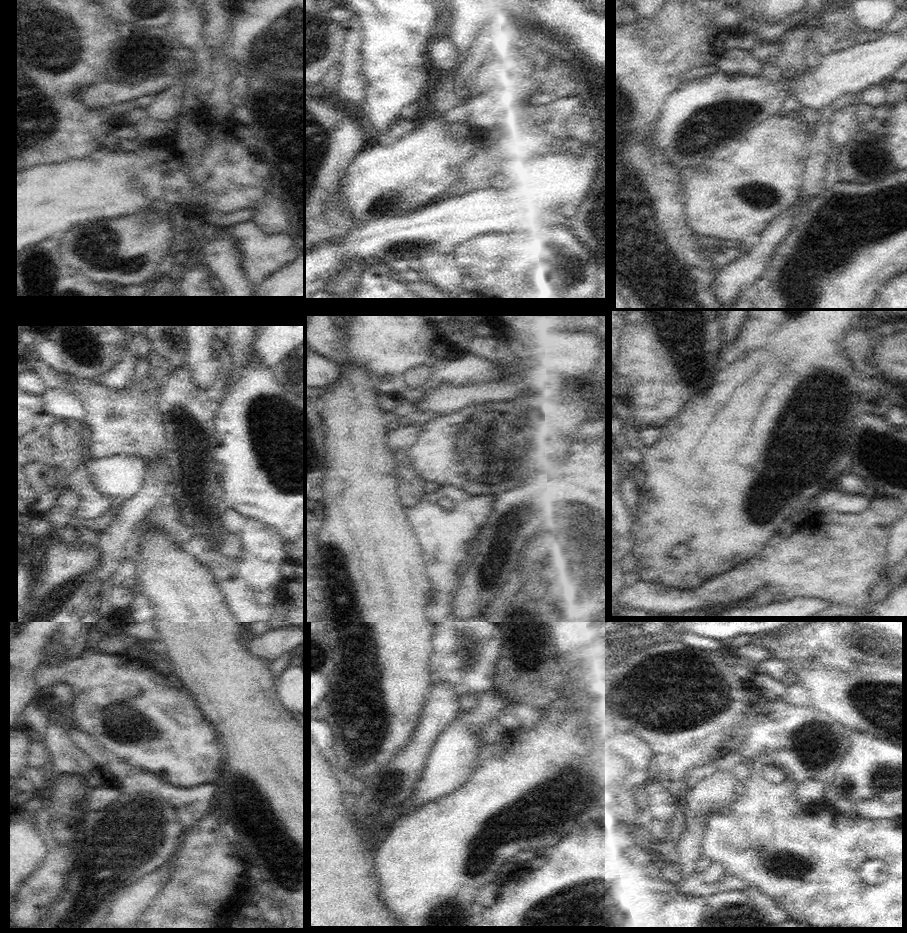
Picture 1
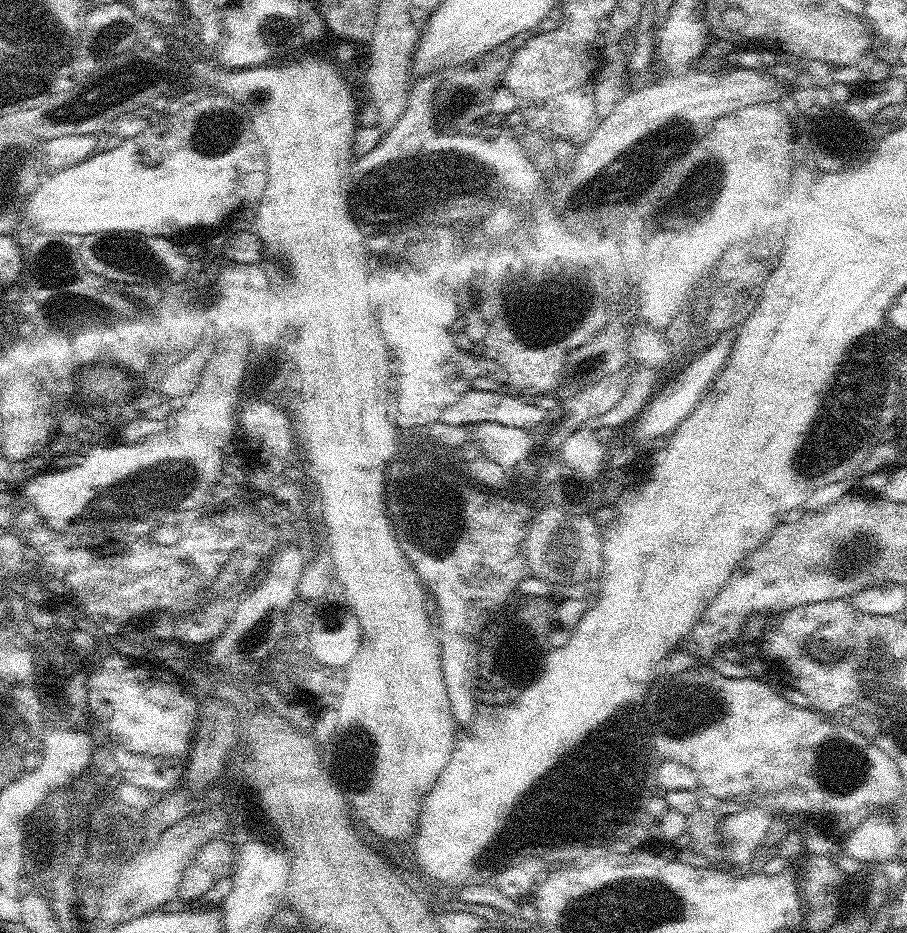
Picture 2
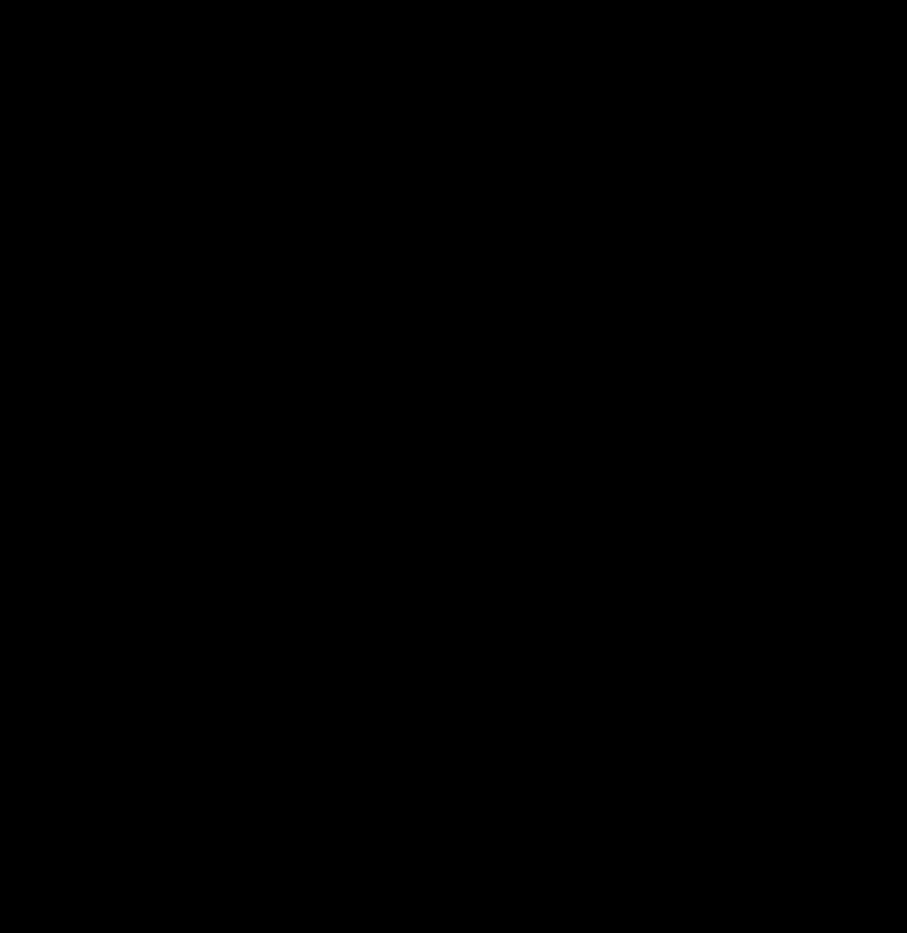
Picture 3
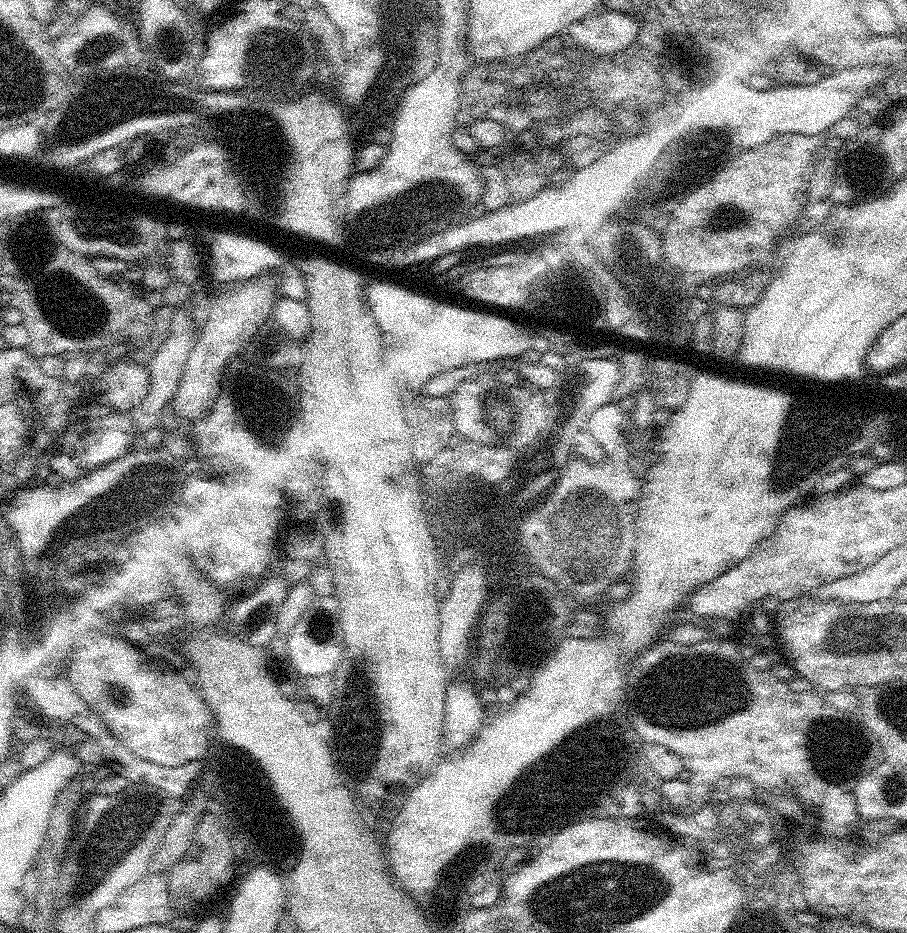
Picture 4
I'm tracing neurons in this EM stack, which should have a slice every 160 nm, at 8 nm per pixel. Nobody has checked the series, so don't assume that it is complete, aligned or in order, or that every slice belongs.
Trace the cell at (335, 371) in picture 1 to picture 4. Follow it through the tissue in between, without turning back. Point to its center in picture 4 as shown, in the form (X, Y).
(294, 315)

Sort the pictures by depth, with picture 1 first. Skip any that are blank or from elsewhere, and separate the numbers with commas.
1, 4, 2

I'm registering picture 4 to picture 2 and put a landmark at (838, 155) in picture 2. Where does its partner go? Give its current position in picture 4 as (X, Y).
(859, 178)

